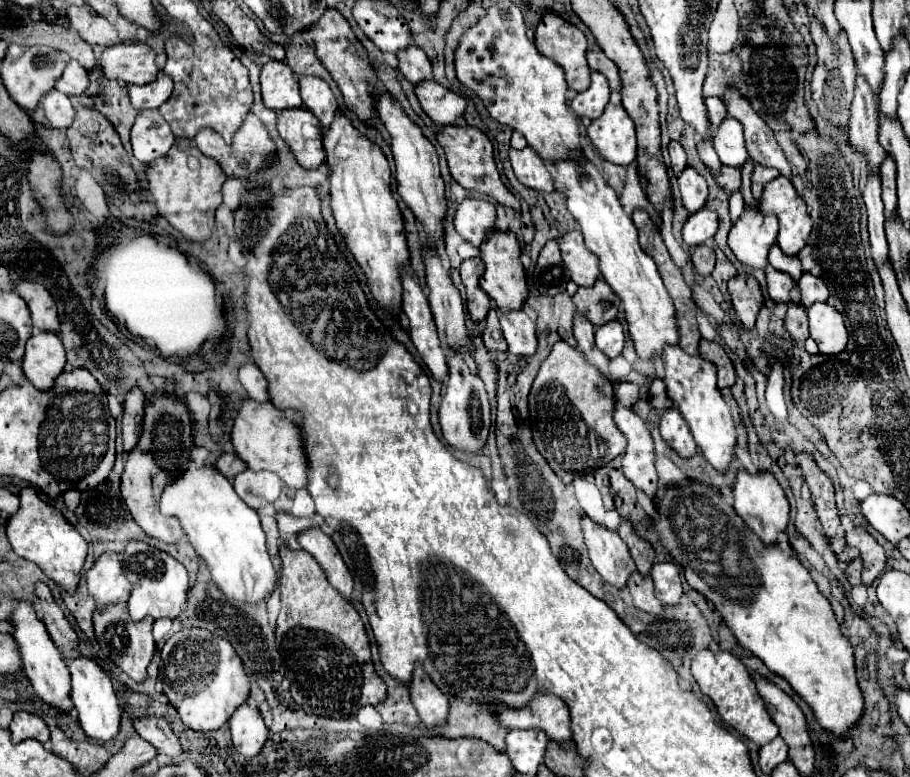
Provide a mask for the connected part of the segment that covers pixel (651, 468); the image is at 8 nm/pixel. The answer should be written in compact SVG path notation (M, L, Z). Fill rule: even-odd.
M617 403L613 417L617 427L629 441L623 457L625 477L647 497L655 497L659 491L659 479L655 471L655 449L643 419L637 417L633 409L625 409L621 403Z

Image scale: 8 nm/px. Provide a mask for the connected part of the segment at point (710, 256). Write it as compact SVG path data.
M697 245L691 253L691 261L699 275L709 275L715 267L715 251L707 245Z

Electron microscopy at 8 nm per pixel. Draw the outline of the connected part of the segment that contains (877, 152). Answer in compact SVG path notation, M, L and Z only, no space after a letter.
M857 73L855 79L855 97L849 111L849 137L851 143L865 155L869 165L879 167L885 151L877 141L877 115L875 115L875 97L863 75Z

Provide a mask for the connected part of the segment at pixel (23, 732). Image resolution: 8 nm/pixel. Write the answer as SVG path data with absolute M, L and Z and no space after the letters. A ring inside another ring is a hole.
M15 711L13 713L13 721L9 725L13 743L25 741L25 739L37 739L39 743L49 741L49 729L45 725L45 721L33 713L27 711Z

